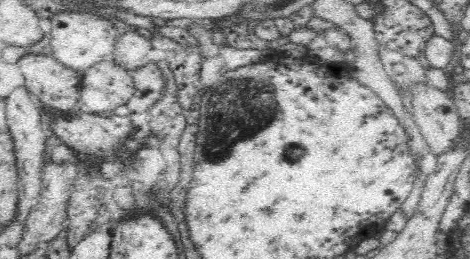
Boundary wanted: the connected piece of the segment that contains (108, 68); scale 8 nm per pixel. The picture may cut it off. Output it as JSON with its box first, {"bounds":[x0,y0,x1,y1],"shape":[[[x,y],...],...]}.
{"bounds":[75,61,135,115],"shape":[[[111,61],[87,68],[80,75],[80,98],[75,111],[100,115],[114,108],[121,108],[135,92],[133,78],[126,69]]]}

